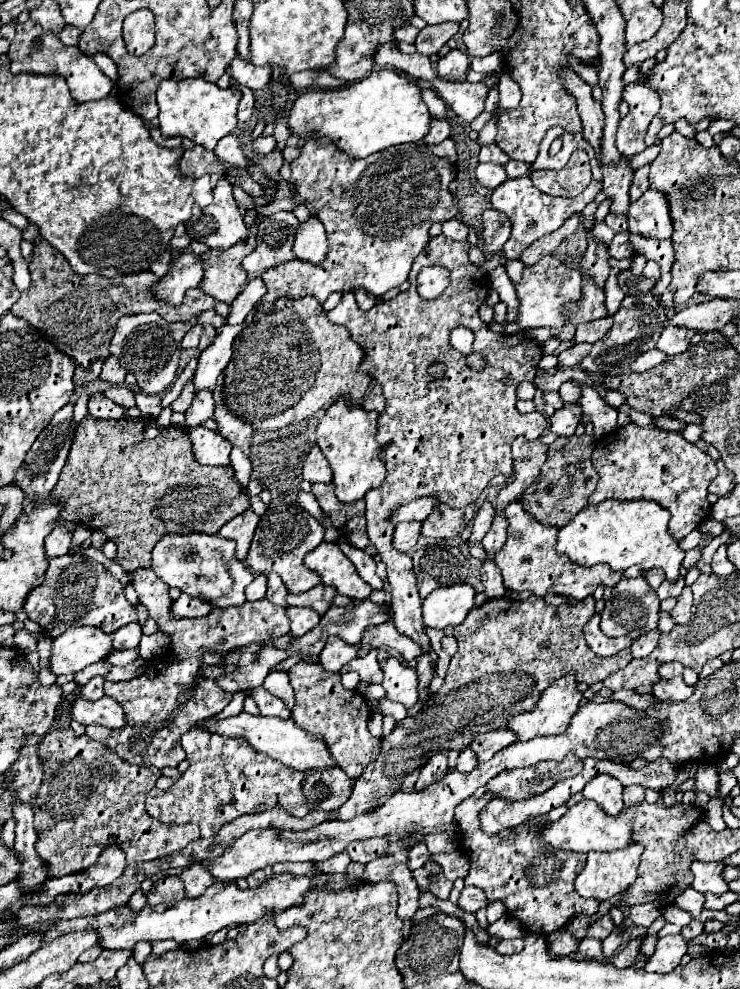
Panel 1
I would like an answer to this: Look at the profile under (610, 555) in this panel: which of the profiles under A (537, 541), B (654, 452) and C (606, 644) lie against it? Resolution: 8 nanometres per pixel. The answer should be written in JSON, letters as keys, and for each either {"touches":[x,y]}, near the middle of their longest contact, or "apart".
{"A":{"touches":[577,562]},"B":{"touches":[645,499]},"C":"apart"}

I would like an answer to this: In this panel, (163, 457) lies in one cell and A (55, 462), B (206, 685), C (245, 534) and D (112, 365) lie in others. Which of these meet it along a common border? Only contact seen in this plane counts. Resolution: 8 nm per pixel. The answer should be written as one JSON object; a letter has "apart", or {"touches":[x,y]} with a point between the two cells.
{"A":{"touches":[65,462]},"B":{"touches":[138,568]},"C":{"touches":[233,518]},"D":"apart"}

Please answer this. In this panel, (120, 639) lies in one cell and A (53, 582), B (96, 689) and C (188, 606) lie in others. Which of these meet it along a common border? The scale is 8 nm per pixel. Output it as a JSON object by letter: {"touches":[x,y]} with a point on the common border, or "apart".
{"A":{"touches":[123,626]},"B":"apart","C":"apart"}

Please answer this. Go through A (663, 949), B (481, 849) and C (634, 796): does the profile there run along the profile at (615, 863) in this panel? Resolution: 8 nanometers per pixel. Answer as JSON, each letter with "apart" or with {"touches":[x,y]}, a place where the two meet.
{"A":"apart","B":{"touches":[575,880]},"C":"apart"}

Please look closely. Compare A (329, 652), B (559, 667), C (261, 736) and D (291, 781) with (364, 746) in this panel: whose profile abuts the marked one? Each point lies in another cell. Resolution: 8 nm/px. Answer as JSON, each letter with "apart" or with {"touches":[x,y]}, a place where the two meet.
{"A":{"touches":[327,670]},"B":{"touches":[372,762]},"C":{"touches":[316,735]},"D":"apart"}

